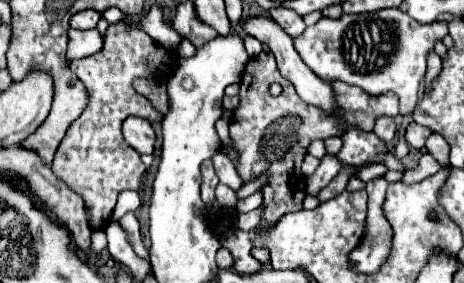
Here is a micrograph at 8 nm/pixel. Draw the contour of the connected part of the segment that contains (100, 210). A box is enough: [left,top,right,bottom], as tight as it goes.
[51,22,177,230]

